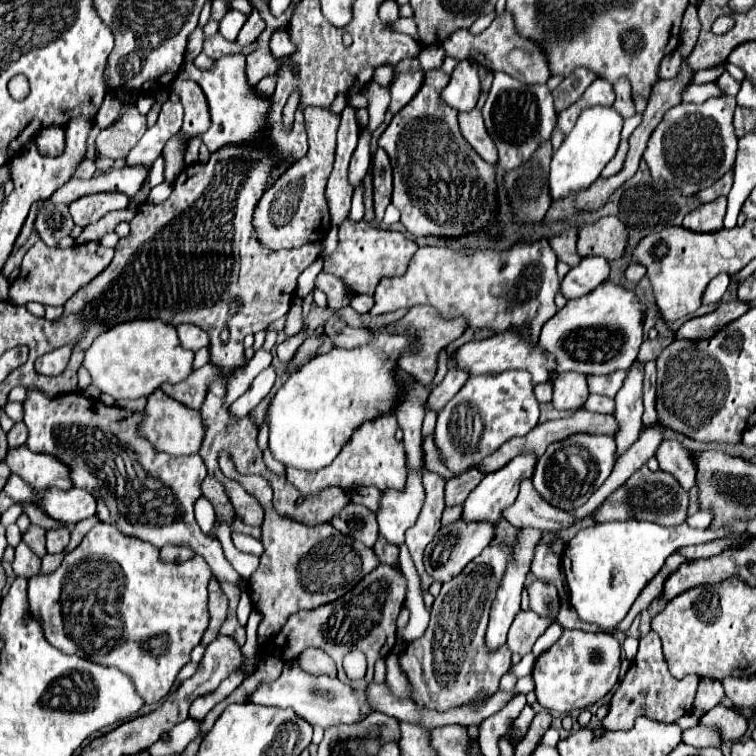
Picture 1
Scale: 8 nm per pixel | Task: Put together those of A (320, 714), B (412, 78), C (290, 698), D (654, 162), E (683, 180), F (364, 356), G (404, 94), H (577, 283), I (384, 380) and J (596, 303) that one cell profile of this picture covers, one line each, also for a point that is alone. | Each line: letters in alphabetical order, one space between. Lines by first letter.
A C
B G
D E
F I
H
J

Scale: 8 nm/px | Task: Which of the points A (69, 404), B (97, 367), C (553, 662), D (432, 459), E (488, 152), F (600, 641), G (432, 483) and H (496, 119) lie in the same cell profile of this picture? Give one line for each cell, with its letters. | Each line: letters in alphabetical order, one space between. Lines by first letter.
A
B
C F
D
E
G
H

